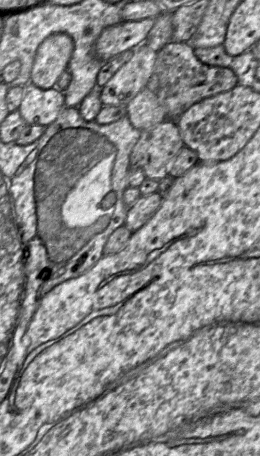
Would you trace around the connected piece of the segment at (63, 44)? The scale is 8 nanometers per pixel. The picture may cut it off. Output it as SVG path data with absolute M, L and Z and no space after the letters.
M65 33L47 37L36 52L30 82L41 89L56 87L58 78L67 69L73 50L73 40Z

